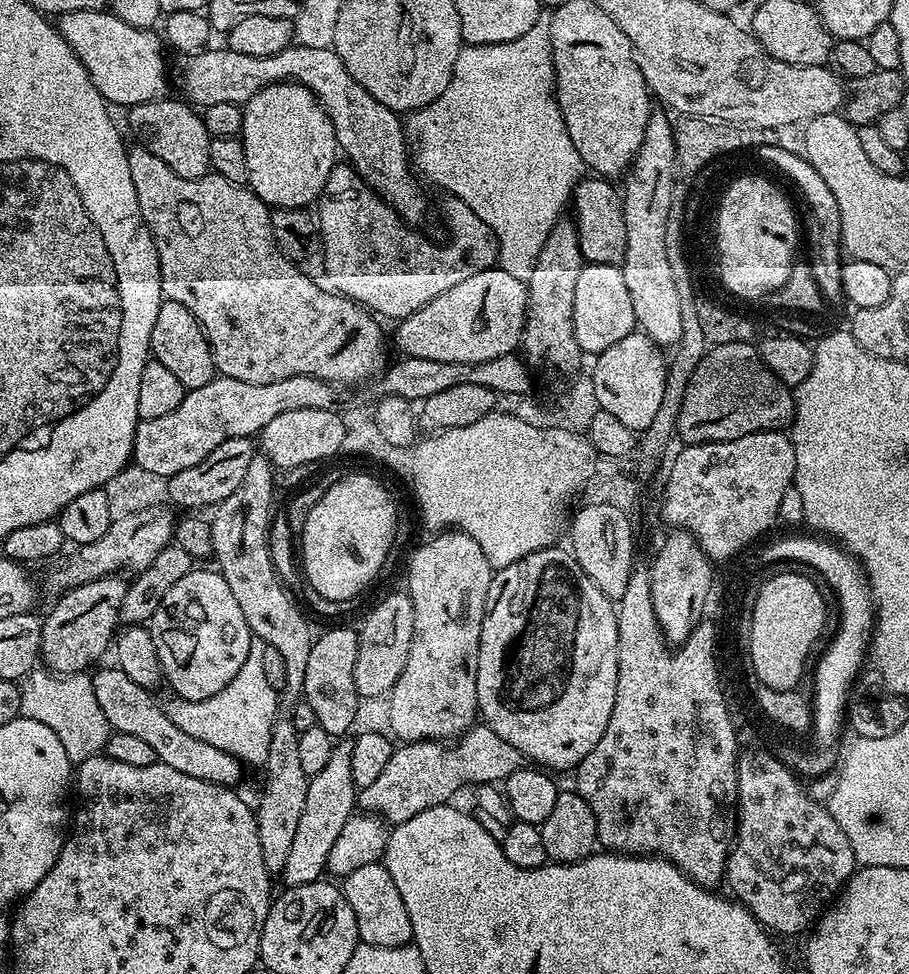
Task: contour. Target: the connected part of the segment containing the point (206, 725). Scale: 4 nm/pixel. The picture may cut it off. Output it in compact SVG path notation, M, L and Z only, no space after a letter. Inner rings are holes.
M253 638L250 642L250 654L246 662L242 662L242 670L218 694L214 694L205 700L181 700L172 698L164 704L164 713L178 726L178 730L186 730L186 734L199 738L200 741L210 746L218 746L218 750L226 750L226 754L234 754L240 759L241 765L256 764L263 766L266 762L266 750L270 750L270 730L274 726L278 715L278 688L277 685L266 682L266 665L262 662L262 654L265 650L262 640Z

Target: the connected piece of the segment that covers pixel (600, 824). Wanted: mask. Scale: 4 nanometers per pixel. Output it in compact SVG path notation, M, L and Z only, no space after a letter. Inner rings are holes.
M633 570L630 574L630 582L626 582L626 594L622 594L618 601L618 611L616 614L616 621L618 622L618 686L614 694L614 710L610 710L610 722L606 722L606 734L602 734L602 738L598 738L598 746L594 746L594 750L590 750L590 754L586 754L586 758L582 758L582 762L576 765L574 775L576 775L576 784L574 784L575 791L579 792L586 803L590 806L590 810L594 810L594 818L596 819L596 835L598 837L598 844L601 849L623 854L625 856L659 856L671 862L674 866L678 866L688 875L688 877L699 884L701 888L709 890L717 887L716 883L723 881L726 876L726 865L728 863L728 853L732 851L732 841L736 830L736 762L738 759L738 741L735 736L734 727L730 724L730 717L724 713L724 705L721 704L720 694L717 691L716 676L712 667L712 630L707 628L704 622L701 622L684 639L683 644L670 646L665 640L662 630L658 626L658 618L654 614L654 606L650 598L650 582L648 581L647 571Z

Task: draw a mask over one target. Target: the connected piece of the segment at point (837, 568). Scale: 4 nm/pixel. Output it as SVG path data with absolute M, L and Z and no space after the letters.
M790 536L772 543L766 550L763 561L792 561L802 564L811 564L824 575L828 584L834 590L840 616L848 616L848 612L868 612L868 629L872 632L864 632L864 645L871 647L872 634L875 631L875 600L872 597L872 588L864 573L864 567L851 553L845 552L839 545L827 539L813 536Z

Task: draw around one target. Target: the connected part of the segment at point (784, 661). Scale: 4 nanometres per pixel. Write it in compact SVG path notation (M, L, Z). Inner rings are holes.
M799 573L778 574L761 585L746 635L753 674L763 687L790 690L799 685L804 667L812 656L811 646L823 634L824 615L824 602L818 587Z

